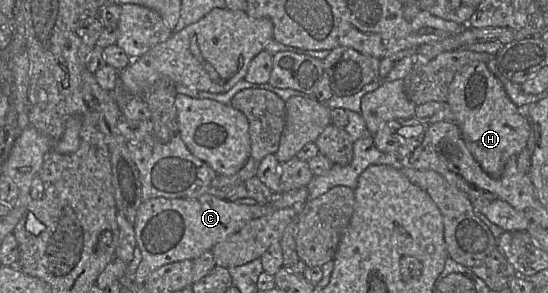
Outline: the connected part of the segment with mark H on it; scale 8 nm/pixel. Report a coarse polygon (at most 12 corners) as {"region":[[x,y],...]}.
{"region":[[485,62],[455,74],[447,103],[482,170],[501,177],[530,120]]}

